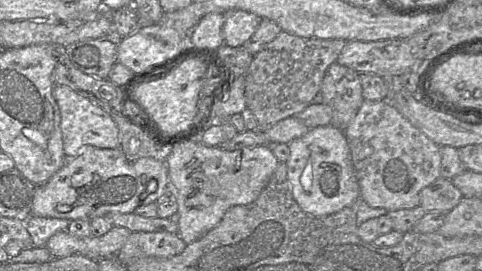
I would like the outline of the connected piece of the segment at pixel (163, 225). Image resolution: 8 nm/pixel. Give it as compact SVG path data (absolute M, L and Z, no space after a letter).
M107 213L103 216L113 227L123 227L132 232L169 232L178 233L178 224L168 218L145 218L134 213Z

